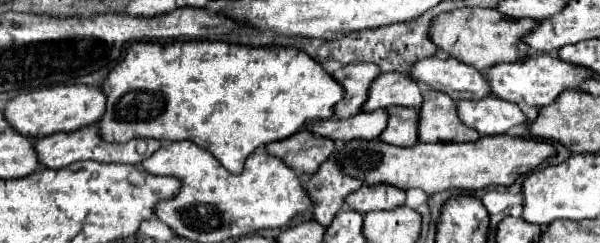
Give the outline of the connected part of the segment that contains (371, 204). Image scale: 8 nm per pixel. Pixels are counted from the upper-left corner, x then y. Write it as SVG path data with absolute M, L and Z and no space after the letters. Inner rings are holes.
M362 185L358 191L346 197L346 205L356 213L366 215L370 211L388 211L402 207L404 199L406 193L400 189L390 189L390 185L378 185L378 189L370 189Z

